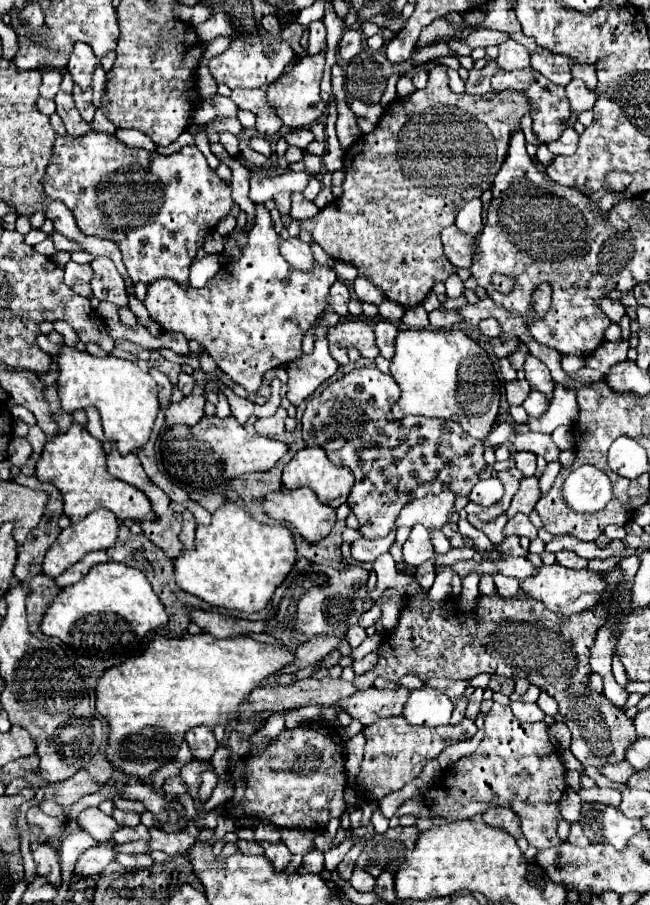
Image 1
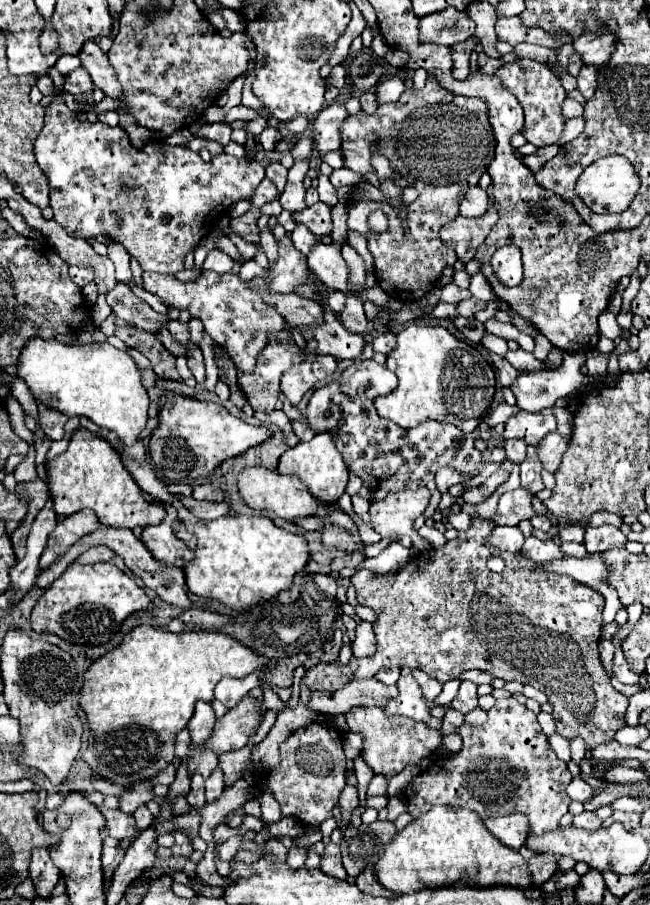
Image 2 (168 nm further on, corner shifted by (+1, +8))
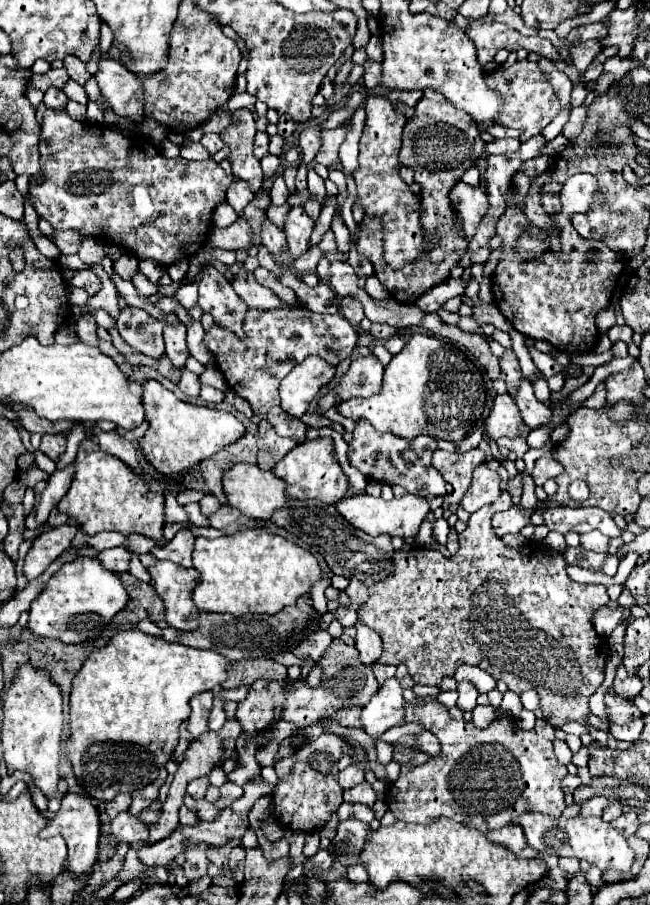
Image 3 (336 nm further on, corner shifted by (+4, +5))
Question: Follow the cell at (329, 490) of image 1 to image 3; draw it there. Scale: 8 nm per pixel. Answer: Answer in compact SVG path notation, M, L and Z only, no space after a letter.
M318 438L318 440L306 440L304 444L298 444L292 452L288 452L274 468L274 474L286 482L286 496L288 498L300 498L300 500L322 500L324 504L336 504L342 500L348 492L348 476L342 472L340 464L336 462L334 454L334 442L332 438Z

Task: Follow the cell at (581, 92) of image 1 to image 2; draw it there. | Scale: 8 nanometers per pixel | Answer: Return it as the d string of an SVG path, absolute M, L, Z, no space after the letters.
M581 67L579 75L577 75L577 89L583 93L585 101L589 101L595 93L595 85L597 85L597 69L595 67Z

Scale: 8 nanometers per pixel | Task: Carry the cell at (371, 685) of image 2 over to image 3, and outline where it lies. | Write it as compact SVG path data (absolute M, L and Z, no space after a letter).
M332 640L332 644L326 648L326 652L320 656L318 666L322 668L322 682L320 686L312 688L306 684L306 678L298 678L290 684L290 680L256 680L244 702L238 702L236 708L236 720L240 722L244 732L262 732L270 728L278 720L294 722L296 726L304 728L314 722L318 722L324 716L330 716L332 712L338 712L340 708L348 706L364 706L368 700L376 694L378 682L372 674L372 668L360 662L360 654L356 646L348 646L342 640Z

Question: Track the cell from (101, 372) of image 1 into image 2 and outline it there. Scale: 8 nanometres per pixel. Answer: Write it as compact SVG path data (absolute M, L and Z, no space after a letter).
M33 337L21 353L21 361L17 365L17 375L27 383L31 393L41 399L45 405L63 411L67 417L85 415L95 425L113 431L125 447L131 447L139 433L147 423L147 409L149 409L149 395L141 381L141 373L133 357L109 343L63 343L57 339L41 339Z

